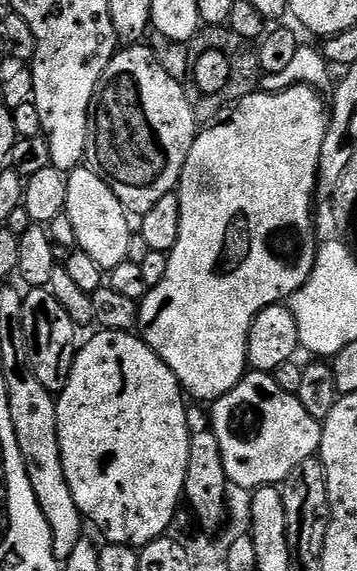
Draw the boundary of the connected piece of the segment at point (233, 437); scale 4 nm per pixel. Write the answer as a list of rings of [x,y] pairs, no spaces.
[[[248,372],[233,391],[215,400],[210,409],[209,424],[221,447],[225,475],[237,487],[254,491],[266,485],[282,486],[293,467],[318,454],[321,422],[301,407],[296,394],[281,391],[270,373]]]

